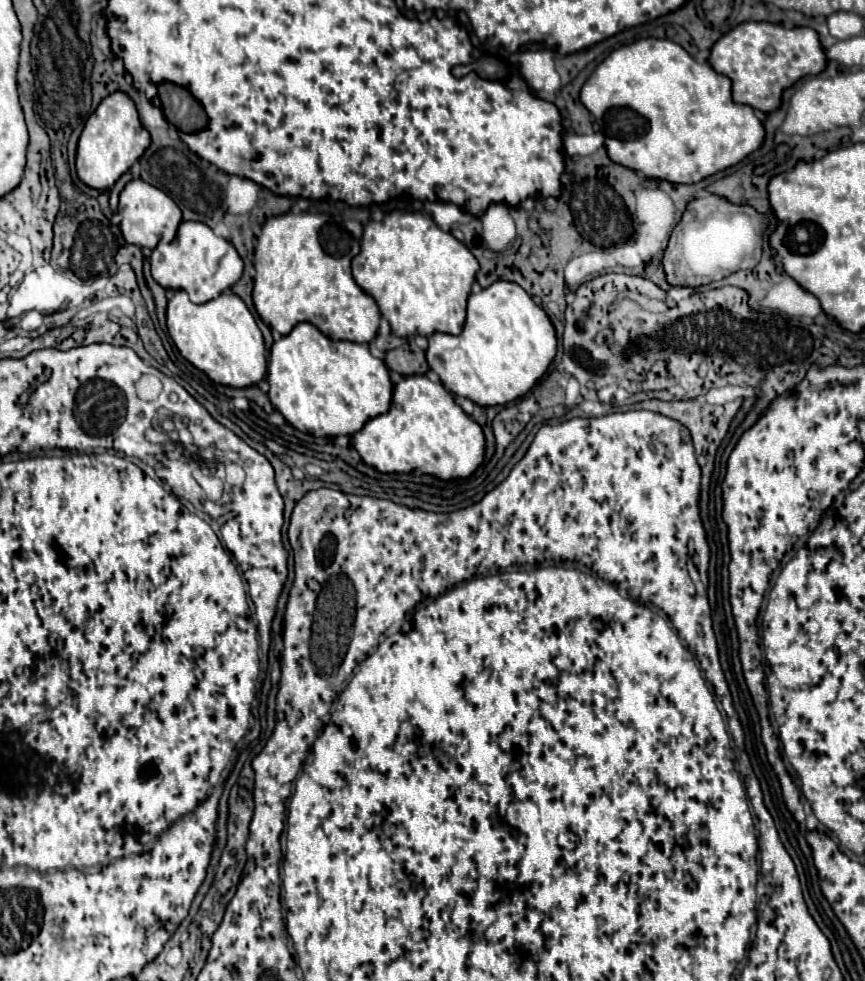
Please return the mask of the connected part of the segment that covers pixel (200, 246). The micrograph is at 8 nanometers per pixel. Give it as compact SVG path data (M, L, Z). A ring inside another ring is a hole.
M183 221L177 237L171 243L159 243L149 261L151 275L163 289L187 291L193 303L207 303L219 297L223 291L231 289L243 273L243 261L235 247L223 237L217 237L205 223L197 221Z

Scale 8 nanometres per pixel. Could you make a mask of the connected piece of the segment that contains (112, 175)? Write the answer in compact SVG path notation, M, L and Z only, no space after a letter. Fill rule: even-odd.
M115 91L99 103L95 113L85 123L75 159L77 175L85 185L93 189L111 189L115 181L125 171L129 171L133 161L137 161L145 153L149 143L151 135L141 125L133 99L123 91Z

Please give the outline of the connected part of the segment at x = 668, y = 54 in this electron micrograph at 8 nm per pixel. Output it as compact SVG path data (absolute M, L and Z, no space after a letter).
M639 39L633 45L615 49L601 65L597 65L593 75L585 81L585 85L581 89L581 101L591 111L595 129L605 135L605 147L607 147L609 159L623 167L629 167L633 171L641 171L647 179L665 179L669 183L699 183L717 171L725 171L725 169L737 165L749 153L757 151L765 139L765 127L763 127L761 119L757 119L755 111L749 105L739 105L731 99L731 79L727 79L725 75L719 75L709 63L697 63L681 45L677 45L669 39Z

